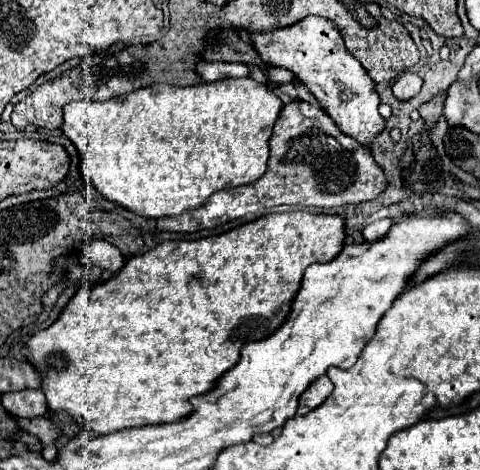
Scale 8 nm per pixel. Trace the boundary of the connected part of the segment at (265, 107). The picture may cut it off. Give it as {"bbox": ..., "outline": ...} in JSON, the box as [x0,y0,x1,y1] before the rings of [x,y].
{"bbox":[60,78,282,218],"outline":[[[252,78],[204,82],[190,88],[154,84],[106,102],[80,100],[64,106],[60,130],[80,152],[80,170],[106,200],[144,218],[182,214],[202,206],[210,194],[256,182],[266,172],[268,138],[282,100]]]}

